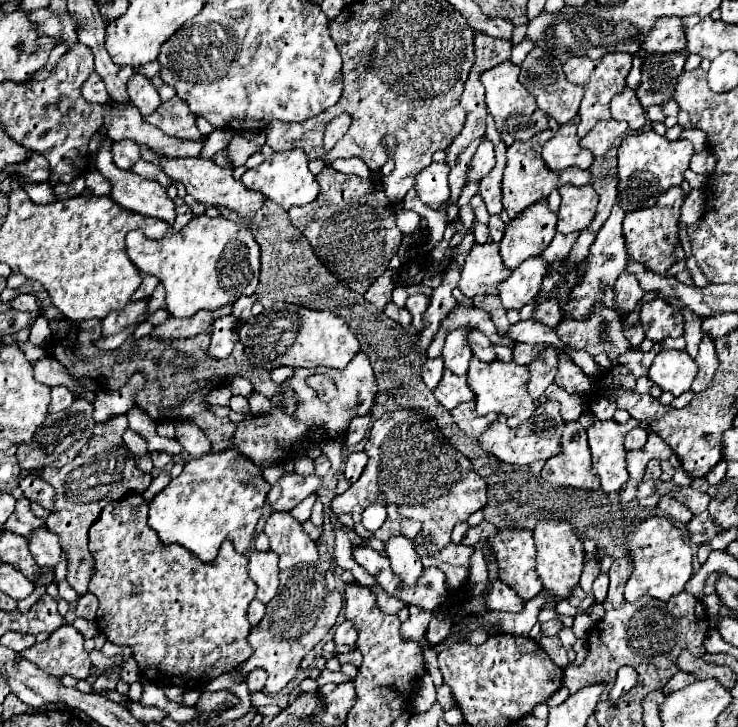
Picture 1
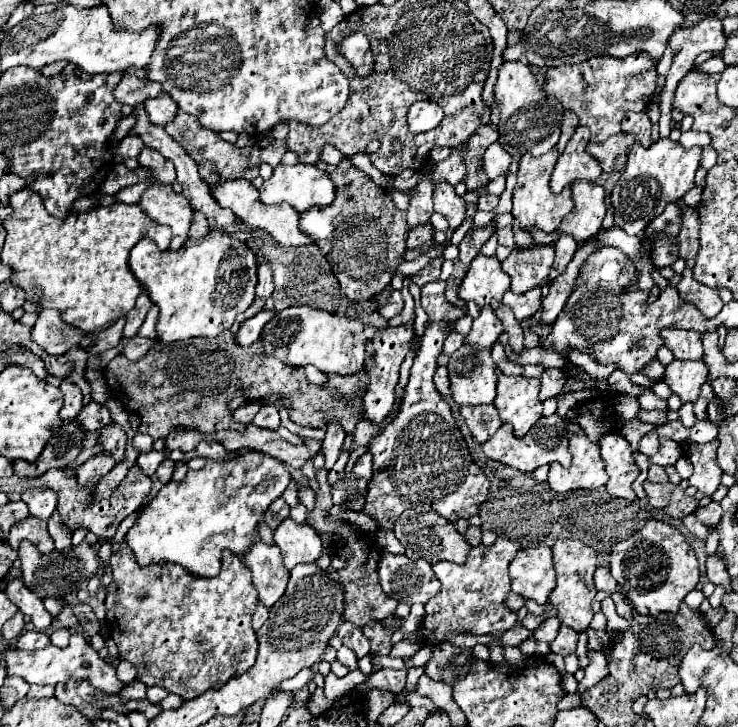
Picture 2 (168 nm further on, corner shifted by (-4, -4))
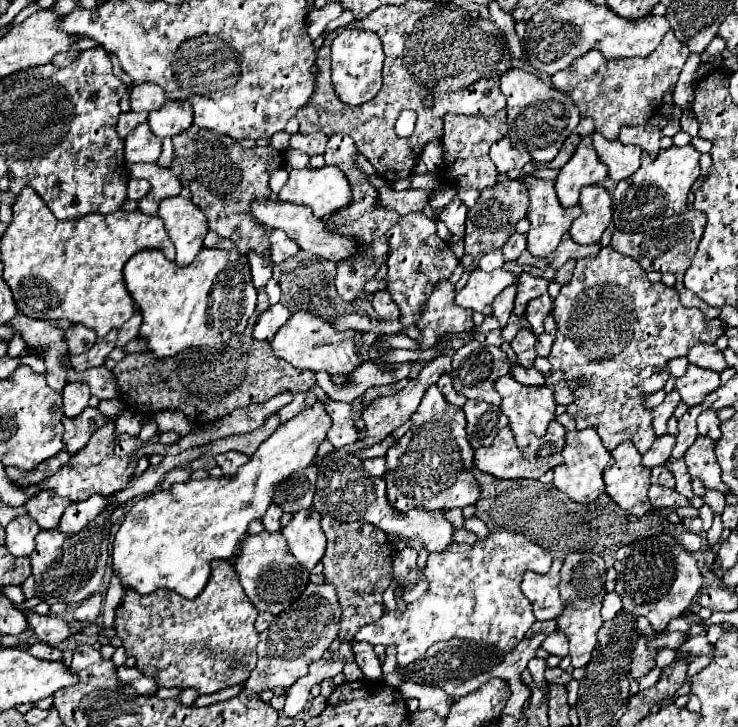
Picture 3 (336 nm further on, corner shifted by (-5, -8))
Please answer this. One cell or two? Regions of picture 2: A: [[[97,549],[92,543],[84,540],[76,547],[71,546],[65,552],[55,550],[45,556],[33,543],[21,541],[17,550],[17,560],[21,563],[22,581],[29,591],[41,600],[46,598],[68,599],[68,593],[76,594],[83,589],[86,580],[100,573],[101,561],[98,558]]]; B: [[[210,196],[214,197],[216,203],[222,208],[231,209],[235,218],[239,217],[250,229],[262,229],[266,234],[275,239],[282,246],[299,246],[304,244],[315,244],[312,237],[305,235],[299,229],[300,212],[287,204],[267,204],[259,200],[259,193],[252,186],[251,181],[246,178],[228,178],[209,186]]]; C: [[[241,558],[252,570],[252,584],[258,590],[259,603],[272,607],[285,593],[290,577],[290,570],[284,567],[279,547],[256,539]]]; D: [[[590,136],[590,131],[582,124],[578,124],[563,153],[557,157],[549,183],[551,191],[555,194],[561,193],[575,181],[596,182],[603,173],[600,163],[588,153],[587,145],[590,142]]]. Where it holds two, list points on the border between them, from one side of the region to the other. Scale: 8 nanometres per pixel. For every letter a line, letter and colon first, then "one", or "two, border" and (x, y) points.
A: one
B: one
C: one
D: one

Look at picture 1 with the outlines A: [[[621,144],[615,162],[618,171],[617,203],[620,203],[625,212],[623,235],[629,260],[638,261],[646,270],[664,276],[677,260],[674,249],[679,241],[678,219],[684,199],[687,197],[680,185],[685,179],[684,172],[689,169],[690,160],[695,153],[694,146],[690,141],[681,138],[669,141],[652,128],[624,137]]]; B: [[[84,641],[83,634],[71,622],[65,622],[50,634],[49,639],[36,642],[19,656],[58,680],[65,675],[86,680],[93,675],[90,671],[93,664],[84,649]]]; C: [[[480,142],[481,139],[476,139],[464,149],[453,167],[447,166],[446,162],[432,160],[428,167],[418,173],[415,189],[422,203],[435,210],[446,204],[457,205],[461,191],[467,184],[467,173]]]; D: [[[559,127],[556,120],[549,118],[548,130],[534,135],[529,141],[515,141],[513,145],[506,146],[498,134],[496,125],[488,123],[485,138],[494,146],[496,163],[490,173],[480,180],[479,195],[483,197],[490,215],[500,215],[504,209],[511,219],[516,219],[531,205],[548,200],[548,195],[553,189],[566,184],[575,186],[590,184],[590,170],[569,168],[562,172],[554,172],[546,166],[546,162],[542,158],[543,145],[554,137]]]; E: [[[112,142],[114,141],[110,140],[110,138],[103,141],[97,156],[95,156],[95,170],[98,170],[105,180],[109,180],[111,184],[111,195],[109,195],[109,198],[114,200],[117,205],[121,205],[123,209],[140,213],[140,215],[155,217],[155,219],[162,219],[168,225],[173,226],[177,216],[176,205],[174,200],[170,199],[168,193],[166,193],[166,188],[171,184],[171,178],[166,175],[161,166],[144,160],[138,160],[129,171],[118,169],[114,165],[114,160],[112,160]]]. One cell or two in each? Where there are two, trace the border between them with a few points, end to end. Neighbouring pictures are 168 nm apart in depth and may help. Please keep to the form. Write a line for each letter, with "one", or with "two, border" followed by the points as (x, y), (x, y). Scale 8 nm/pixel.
A: two, border (679, 186), (670, 186), (651, 206), (634, 209), (625, 214)
B: one
C: two, border (451, 167), (448, 173), (449, 203)
D: two, border (507, 146), (506, 162), (501, 181), (501, 202), (503, 208)
E: two, border (130, 170), (139, 176), (155, 180), (165, 188)

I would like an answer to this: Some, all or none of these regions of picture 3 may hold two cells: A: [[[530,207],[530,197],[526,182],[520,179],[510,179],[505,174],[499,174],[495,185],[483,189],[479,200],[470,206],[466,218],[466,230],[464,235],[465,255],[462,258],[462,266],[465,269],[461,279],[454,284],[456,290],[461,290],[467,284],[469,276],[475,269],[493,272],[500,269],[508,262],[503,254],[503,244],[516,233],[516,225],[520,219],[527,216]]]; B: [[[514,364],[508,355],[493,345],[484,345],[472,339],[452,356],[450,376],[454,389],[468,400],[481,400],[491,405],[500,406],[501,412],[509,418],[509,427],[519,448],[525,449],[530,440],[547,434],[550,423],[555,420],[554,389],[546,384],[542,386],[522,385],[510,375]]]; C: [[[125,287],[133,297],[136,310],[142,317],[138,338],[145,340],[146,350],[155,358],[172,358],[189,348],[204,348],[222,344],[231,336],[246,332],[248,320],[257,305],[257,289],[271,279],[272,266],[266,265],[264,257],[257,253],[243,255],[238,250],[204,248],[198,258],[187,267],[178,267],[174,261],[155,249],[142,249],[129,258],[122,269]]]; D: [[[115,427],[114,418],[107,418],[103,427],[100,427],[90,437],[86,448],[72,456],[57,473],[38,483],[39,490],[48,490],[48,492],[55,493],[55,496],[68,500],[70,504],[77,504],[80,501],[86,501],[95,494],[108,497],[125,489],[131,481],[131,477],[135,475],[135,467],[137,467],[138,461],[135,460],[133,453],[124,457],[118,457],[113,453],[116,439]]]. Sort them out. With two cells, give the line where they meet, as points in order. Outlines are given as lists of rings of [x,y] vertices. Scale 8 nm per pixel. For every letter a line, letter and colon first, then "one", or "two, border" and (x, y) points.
A: two, border (501, 248), (494, 248), (486, 252), (479, 260), (480, 267)
B: two, border (509, 374), (501, 376), (494, 383), (494, 389), (501, 398), (500, 405)
C: two, border (246, 255), (252, 284), (256, 289)
D: one

